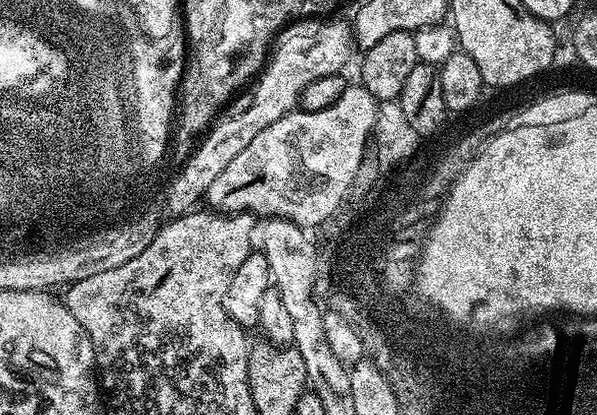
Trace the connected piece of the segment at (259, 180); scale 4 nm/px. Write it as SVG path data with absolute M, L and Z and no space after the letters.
M348 86L345 87L342 98L338 98L338 102L334 102L326 110L297 110L278 118L278 122L266 126L262 134L254 134L250 146L246 146L246 150L236 155L230 166L226 166L226 170L222 170L222 174L218 174L214 182L210 182L207 207L225 214L250 212L260 218L266 216L265 218L286 220L305 230L312 230L315 224L320 224L323 220L330 219L336 211L341 211L340 192L344 192L349 181L353 181L352 172L358 171L369 151L372 131L376 128L376 107L378 101L369 90L361 86Z

